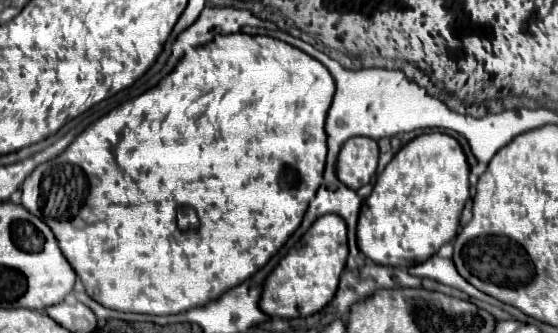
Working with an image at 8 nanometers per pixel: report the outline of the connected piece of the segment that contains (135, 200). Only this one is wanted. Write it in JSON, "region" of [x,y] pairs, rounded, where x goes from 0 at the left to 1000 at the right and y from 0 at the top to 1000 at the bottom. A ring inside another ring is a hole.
{"region":[[[405,102],[387,108],[376,132],[341,150],[319,198],[287,240],[283,258],[269,264],[254,288],[204,324],[168,372],[161,372],[136,420],[97,480],[68,498],[39,553],[39,619],[61,649],[79,661],[97,697],[104,739],[136,829],[147,841],[154,883],[176,913],[211,937],[251,937],[251,943],[319,943],[341,925],[387,901],[405,865],[434,853],[455,829],[523,709],[541,667],[541,649],[577,553],[577,505],[584,492],[584,336],[595,312],[599,240],[581,192],[552,168],[548,156],[484,114],[484,108],[444,108],[444,102]],[[319,619],[344,619],[355,637],[358,685],[351,697],[323,697],[315,673]]]}

